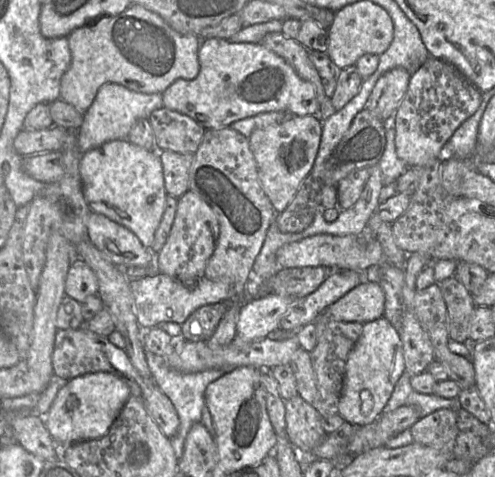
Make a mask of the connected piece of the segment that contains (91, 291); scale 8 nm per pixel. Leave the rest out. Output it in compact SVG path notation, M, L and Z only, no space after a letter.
M82 260L73 261L65 280L65 294L80 303L98 293L98 280L93 270Z

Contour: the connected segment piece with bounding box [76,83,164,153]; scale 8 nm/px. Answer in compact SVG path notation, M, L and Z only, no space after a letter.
M115 83L104 84L97 92L93 103L84 113L81 127L78 129L77 144L82 153L113 140L125 140L138 119L149 119L150 114L164 107L162 94L145 94L128 89Z

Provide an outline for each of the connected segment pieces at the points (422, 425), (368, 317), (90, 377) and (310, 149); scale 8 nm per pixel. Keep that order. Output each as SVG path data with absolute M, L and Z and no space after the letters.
M443 408L418 419L410 428L413 441L441 450L453 450L459 429L456 411Z
M363 281L326 308L336 321L366 323L383 317L384 291L377 282Z
M84 374L64 382L43 420L50 436L60 447L98 439L108 433L130 396L128 385L114 374Z
M317 115L295 116L283 124L255 129L249 137L260 183L279 214L294 199L301 183L313 168L322 136L322 122Z

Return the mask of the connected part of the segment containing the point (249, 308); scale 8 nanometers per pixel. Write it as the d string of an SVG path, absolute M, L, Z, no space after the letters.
M270 295L253 298L242 304L236 326L236 338L253 342L278 329L281 318L301 299Z

